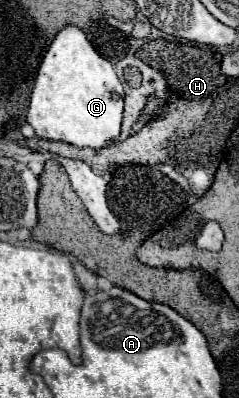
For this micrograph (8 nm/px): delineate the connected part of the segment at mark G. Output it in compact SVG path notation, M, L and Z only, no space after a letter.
M65 26L55 40L51 42L29 100L27 110L27 122L33 126L39 138L45 140L61 140L69 142L73 146L89 146L89 148L103 148L111 142L119 140L119 128L121 128L121 114L123 114L123 86L113 70L113 64L105 60L87 40L85 32L77 26Z

